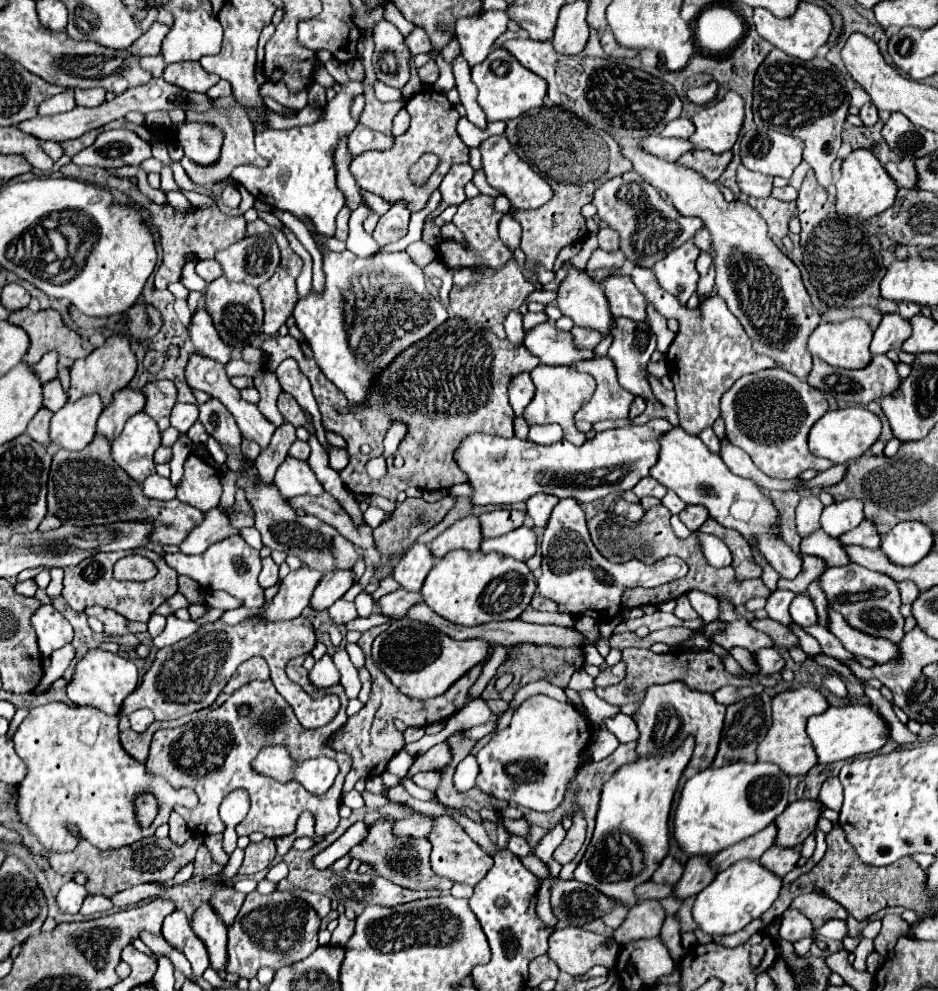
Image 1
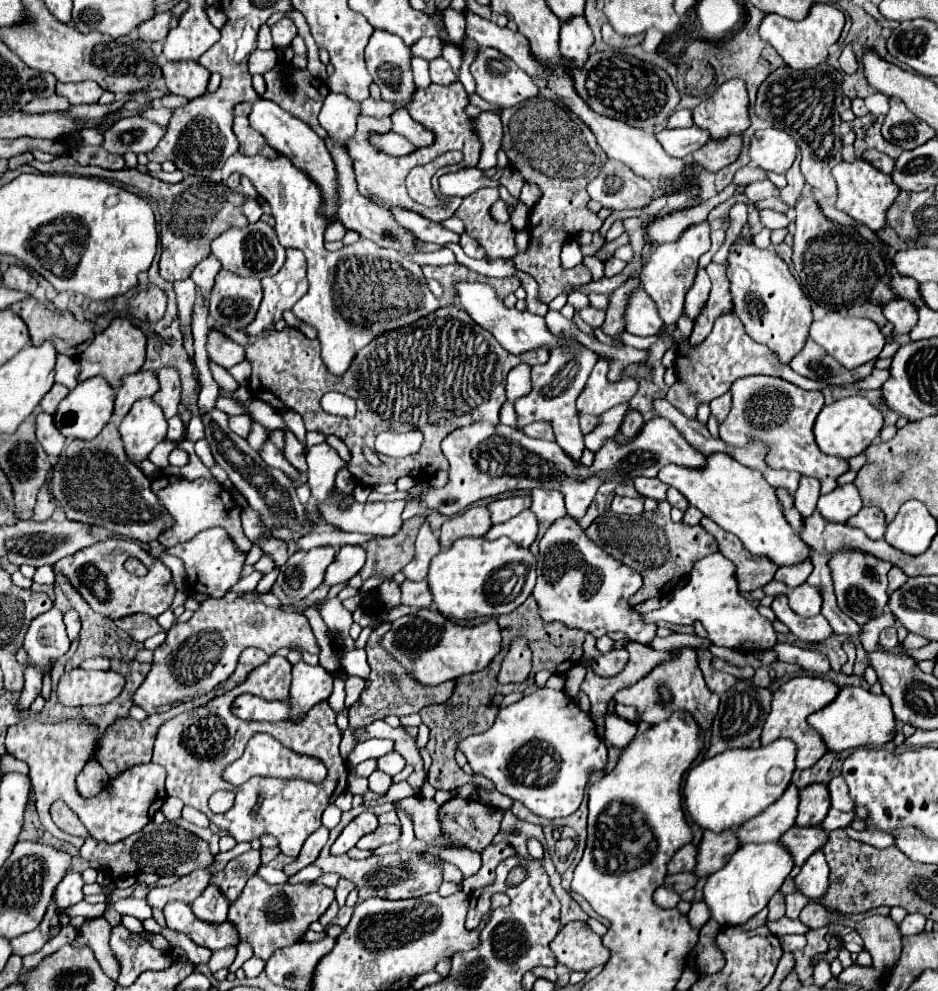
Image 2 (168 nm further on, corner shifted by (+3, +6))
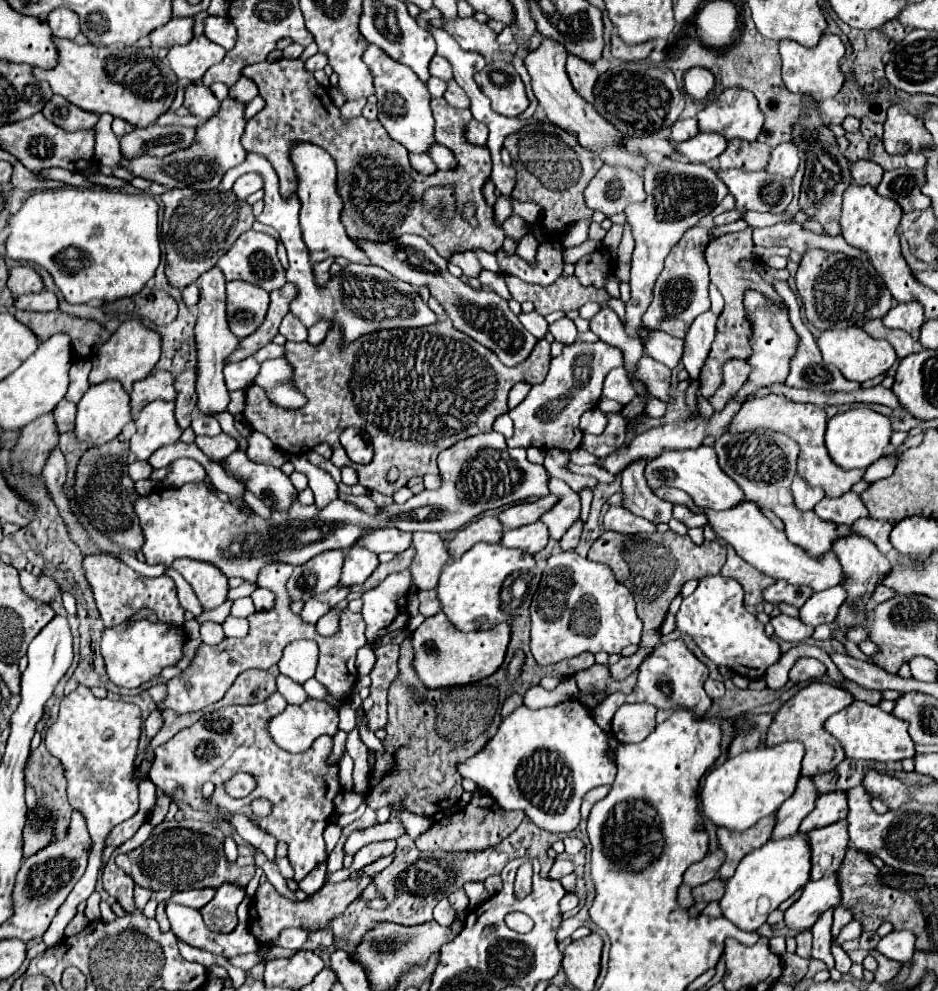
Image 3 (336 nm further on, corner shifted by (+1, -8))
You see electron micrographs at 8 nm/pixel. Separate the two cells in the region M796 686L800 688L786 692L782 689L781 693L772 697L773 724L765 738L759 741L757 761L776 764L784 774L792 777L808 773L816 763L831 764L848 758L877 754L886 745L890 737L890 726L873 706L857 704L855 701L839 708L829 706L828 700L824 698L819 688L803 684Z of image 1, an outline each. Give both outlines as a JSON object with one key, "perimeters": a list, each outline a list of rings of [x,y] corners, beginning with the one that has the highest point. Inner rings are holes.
{"perimeters":[[[[803,684],[796,686],[800,688],[786,692],[782,689],[781,693],[772,697],[773,724],[757,746],[757,761],[778,765],[788,777],[804,775],[818,763],[813,742],[807,734],[807,720],[810,716],[822,714],[829,708],[828,700],[819,688]]],[[[853,701],[839,708],[830,705],[824,713],[810,716],[807,720],[807,734],[813,742],[818,763],[831,764],[848,758],[877,754],[886,745],[886,741],[889,740],[890,726],[873,706],[857,704]]]]}

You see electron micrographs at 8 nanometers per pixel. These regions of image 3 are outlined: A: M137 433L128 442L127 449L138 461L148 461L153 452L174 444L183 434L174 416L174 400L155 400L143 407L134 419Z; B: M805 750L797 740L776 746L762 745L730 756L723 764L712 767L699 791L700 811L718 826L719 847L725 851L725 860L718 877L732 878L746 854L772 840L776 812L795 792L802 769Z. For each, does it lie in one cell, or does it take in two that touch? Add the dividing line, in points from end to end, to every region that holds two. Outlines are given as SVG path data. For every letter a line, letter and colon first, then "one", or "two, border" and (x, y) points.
A: one
B: two, border (775, 813), (773, 812), (761, 817), (753, 825), (741, 831), (725, 826), (718, 827)

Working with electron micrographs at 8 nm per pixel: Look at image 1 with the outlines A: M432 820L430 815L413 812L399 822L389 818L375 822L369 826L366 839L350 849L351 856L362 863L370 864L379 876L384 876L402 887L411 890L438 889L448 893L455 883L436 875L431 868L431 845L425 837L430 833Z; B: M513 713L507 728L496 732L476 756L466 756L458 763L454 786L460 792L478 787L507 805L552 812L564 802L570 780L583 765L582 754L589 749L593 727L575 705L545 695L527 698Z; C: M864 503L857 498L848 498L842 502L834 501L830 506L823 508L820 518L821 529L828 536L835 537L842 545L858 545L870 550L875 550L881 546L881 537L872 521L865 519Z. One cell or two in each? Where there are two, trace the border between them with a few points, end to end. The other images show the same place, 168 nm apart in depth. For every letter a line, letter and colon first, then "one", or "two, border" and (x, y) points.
A: two, border (396, 822), (392, 826), (392, 834), (394, 836), (424, 837)
B: two, border (475, 756), (478, 769), (474, 780), (475, 786)
C: two, border (865, 519), (851, 529), (837, 538)

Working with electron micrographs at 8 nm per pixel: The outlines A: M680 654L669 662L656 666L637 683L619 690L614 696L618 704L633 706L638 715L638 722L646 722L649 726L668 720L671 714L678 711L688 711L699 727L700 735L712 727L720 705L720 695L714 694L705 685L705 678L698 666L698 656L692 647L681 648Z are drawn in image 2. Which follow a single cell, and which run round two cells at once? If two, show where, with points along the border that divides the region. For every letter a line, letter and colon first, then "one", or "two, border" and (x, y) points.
A: one

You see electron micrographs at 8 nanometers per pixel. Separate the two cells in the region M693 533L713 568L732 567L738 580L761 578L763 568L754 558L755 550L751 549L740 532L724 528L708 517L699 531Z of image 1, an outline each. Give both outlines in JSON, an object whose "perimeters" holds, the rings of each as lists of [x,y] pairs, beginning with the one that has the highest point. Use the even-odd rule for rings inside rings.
{"perimeters":[[[[709,517],[699,531],[705,532],[705,535],[716,536],[722,540],[723,544],[726,544],[733,560],[731,567],[735,570],[735,576],[738,580],[761,578],[763,568],[757,564],[757,560],[754,558],[755,550],[751,549],[740,532],[724,528]]],[[[697,531],[693,532],[694,535],[700,541],[703,548],[704,557],[708,560],[708,563],[716,569],[722,569],[725,567],[731,567],[733,562],[731,552],[726,544],[722,543],[722,540],[713,535],[705,535],[705,532]]]]}

